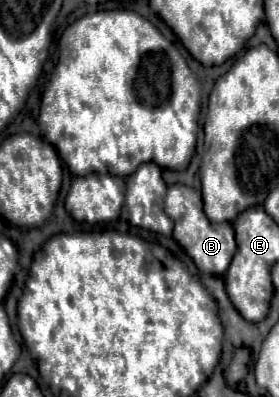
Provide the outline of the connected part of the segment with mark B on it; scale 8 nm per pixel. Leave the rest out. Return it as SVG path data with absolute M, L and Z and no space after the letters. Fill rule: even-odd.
M173 184L167 188L165 194L165 210L175 222L173 226L173 238L187 250L187 254L193 258L197 268L201 272L213 274L213 276L223 276L231 264L231 258L237 250L235 240L233 240L233 228L229 222L223 224L213 224L205 212L203 212L203 200L201 194L195 192L189 186L183 184Z

